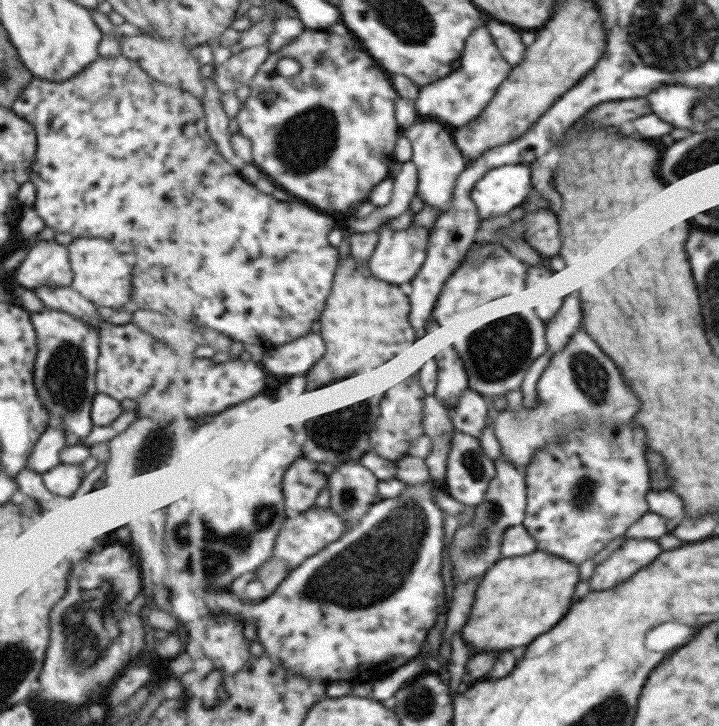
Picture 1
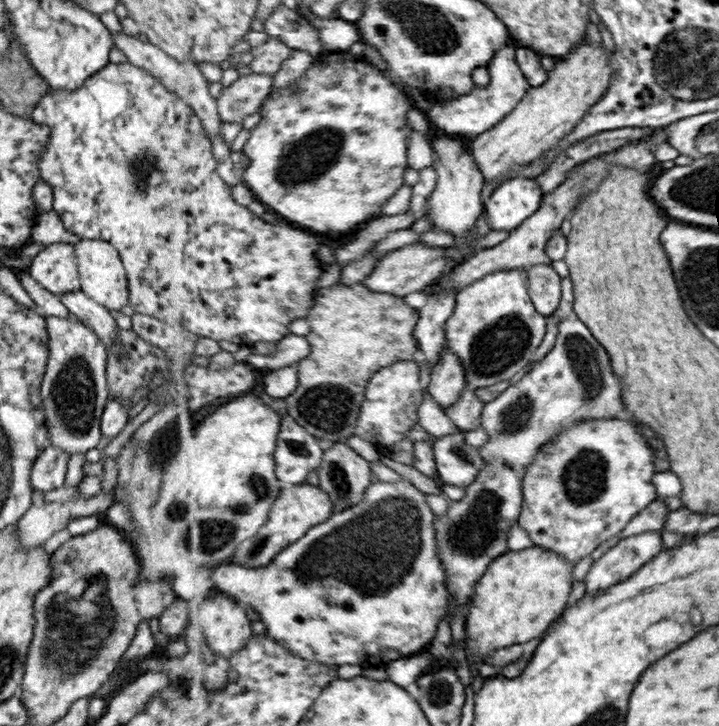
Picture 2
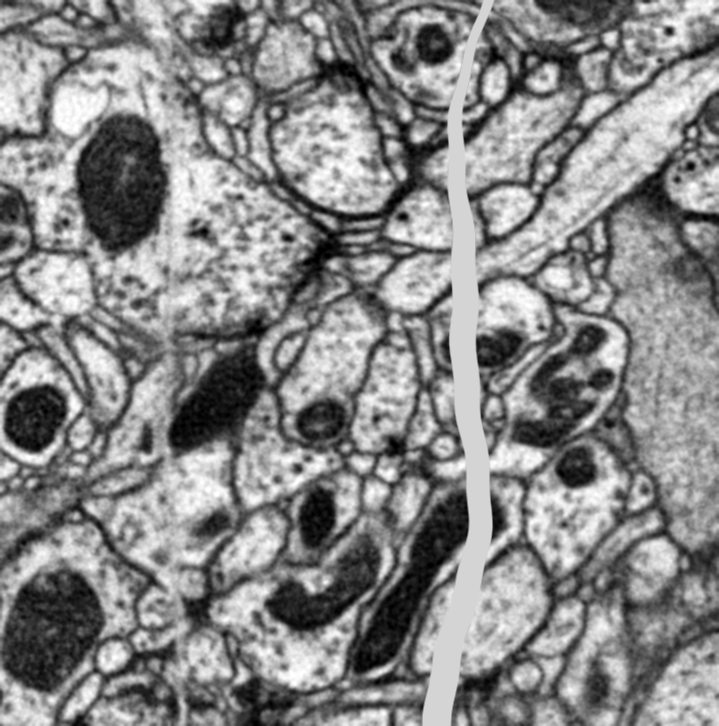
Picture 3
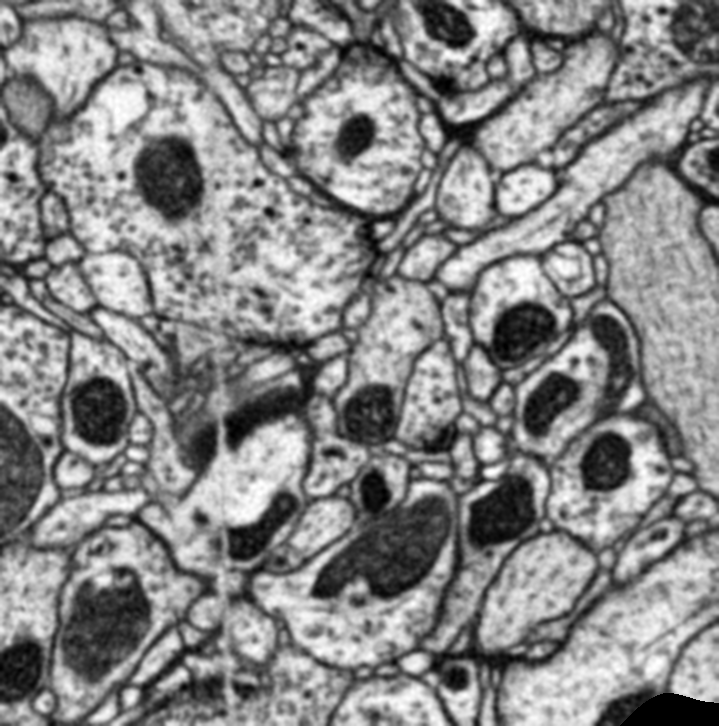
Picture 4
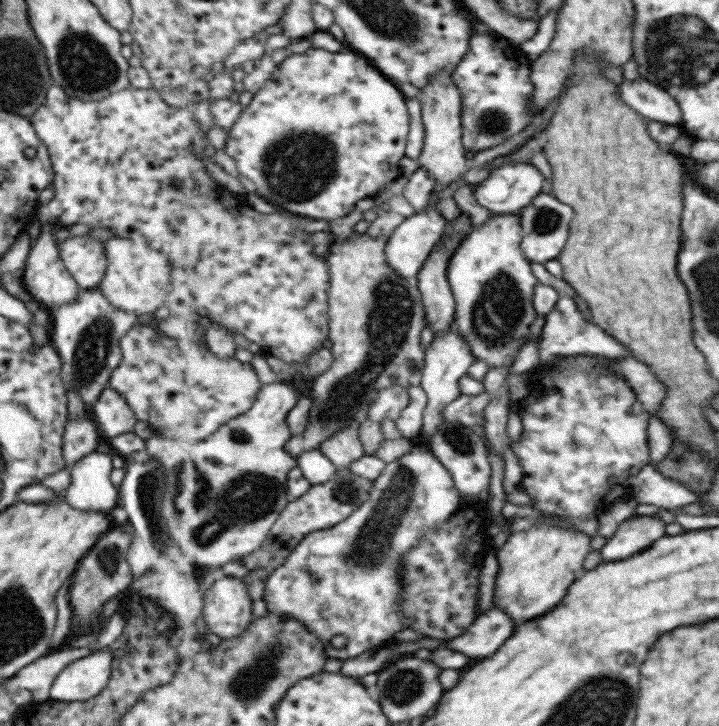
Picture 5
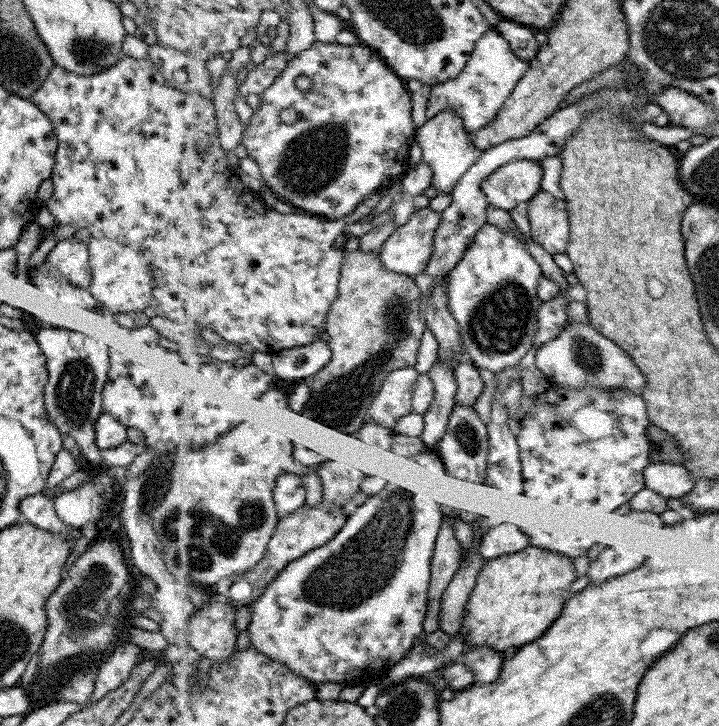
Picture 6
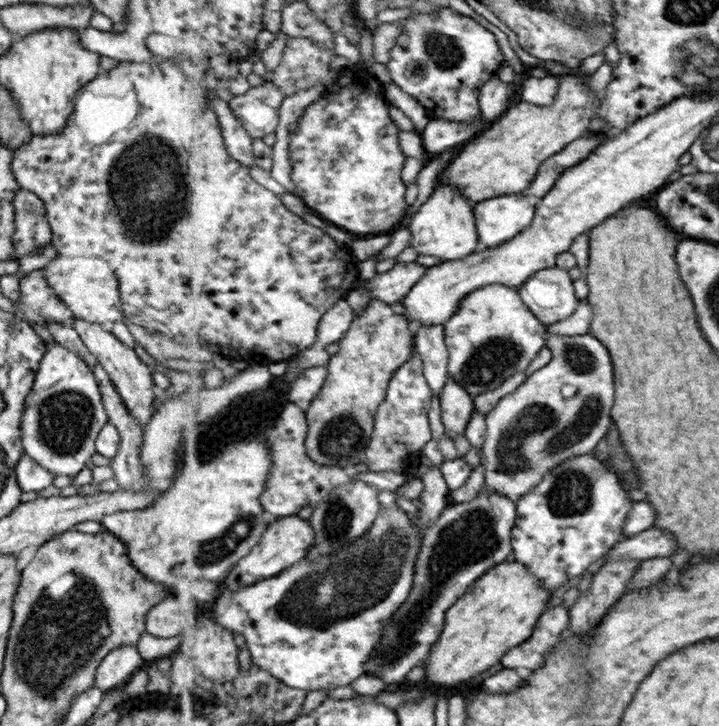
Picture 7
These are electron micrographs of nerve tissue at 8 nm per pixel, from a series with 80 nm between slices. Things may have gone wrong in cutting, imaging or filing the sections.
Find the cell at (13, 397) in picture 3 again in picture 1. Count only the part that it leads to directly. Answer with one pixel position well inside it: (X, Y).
(67, 350)

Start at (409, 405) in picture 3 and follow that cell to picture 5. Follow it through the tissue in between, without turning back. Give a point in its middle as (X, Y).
(392, 402)

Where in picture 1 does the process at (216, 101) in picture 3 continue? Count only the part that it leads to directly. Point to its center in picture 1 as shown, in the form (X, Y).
(240, 70)

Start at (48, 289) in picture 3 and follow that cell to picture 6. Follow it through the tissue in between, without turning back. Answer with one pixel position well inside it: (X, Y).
(122, 280)

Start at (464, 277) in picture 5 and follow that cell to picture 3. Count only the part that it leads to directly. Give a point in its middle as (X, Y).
(511, 315)

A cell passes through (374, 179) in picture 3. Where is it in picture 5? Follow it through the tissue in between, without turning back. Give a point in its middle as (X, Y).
(328, 129)

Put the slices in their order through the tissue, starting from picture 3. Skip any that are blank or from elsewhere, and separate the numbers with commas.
3, 7, 4, 2, 1, 6, 5

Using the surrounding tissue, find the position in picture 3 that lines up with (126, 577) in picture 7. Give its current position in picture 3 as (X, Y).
(113, 564)

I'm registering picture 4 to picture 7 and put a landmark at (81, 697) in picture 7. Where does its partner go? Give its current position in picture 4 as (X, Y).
(123, 692)

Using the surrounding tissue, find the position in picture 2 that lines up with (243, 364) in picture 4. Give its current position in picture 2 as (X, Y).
(198, 360)

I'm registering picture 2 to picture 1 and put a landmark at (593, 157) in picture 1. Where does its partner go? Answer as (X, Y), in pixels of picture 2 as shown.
(599, 176)

